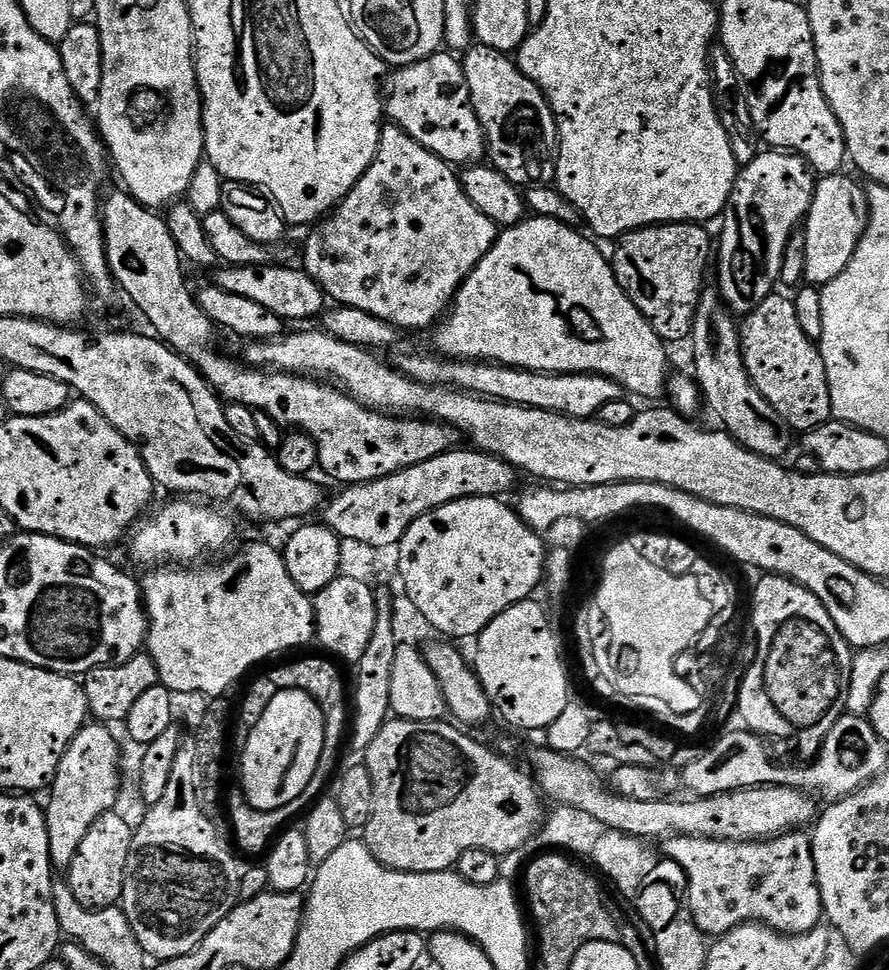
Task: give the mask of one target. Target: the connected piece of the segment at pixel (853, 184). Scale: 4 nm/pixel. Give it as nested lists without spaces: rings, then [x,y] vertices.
[[[844,175],[819,177],[812,205],[802,225],[806,234],[804,278],[812,286],[831,286],[834,278],[846,270],[868,225],[868,194],[865,185],[859,179],[851,180]]]

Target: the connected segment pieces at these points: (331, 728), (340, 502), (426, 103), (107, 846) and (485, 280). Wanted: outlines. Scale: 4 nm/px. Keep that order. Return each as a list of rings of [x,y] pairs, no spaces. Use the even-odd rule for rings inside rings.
[[[319,655],[304,656],[293,664],[280,664],[267,673],[270,682],[274,682],[277,690],[286,688],[302,690],[306,694],[315,696],[320,709],[324,711],[324,757],[318,762],[315,778],[317,785],[326,783],[331,778],[332,771],[334,771],[333,776],[337,771],[336,759],[342,756],[342,745],[350,728],[350,692],[349,689],[348,692],[344,689],[344,676],[340,673],[341,665],[327,655]]]
[[[457,446],[450,452],[438,454],[426,462],[418,462],[406,470],[398,470],[386,478],[378,478],[365,484],[347,485],[333,500],[331,497],[327,501],[322,512],[322,520],[341,540],[354,539],[376,548],[391,549],[399,545],[400,539],[404,537],[406,530],[410,530],[412,523],[427,512],[433,512],[434,509],[446,506],[450,502],[458,502],[462,498],[490,498],[491,496],[504,498],[507,497],[507,492],[515,493],[516,476],[518,477],[518,469],[510,462],[471,446]]]
[[[437,50],[417,64],[405,64],[393,72],[392,81],[390,76],[386,84],[386,116],[395,127],[450,165],[475,166],[485,159],[484,131],[472,108],[464,66],[451,51]]]
[[[113,810],[102,814],[102,818],[98,818],[98,822],[94,822],[94,826],[90,826],[90,830],[86,833],[86,838],[82,838],[82,846],[78,846],[78,854],[74,854],[74,862],[66,870],[66,882],[70,886],[74,898],[78,898],[78,902],[87,908],[110,908],[119,905],[124,894],[124,879],[126,878],[126,870],[128,869],[128,859],[130,858],[130,846],[132,845],[134,828],[133,825],[128,825],[118,813],[119,811]]]
[[[533,215],[525,218],[519,224],[503,229],[497,235],[492,249],[478,262],[478,266],[464,280],[462,287],[456,291],[456,298],[446,315],[435,325],[431,333],[432,344],[437,353],[453,360],[483,360],[493,364],[504,364],[508,368],[523,368],[526,372],[543,372],[545,374],[587,374],[589,376],[604,376],[607,380],[613,380],[620,385],[625,393],[633,397],[645,396],[648,402],[656,402],[659,396],[663,397],[666,385],[670,379],[668,372],[668,352],[665,341],[650,326],[647,318],[640,313],[638,306],[630,302],[630,298],[622,290],[618,278],[614,274],[612,265],[607,255],[603,256],[582,233],[571,224],[563,224],[557,220],[551,220],[545,216]]]

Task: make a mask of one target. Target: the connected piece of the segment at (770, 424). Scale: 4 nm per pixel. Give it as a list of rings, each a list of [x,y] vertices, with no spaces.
[[[705,287],[700,294],[691,344],[692,360],[696,363],[694,379],[700,385],[700,395],[706,408],[720,419],[719,427],[746,450],[768,460],[783,461],[783,456],[792,448],[793,433],[776,413],[774,406],[770,406],[770,402],[766,402],[766,398],[762,398],[754,386],[742,354],[740,324],[728,305],[720,299],[720,293],[715,287]]]

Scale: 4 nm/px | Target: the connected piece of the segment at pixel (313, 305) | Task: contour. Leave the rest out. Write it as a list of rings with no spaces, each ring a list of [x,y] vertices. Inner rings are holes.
[[[279,262],[263,264],[257,268],[224,266],[215,273],[217,276],[214,284],[226,290],[226,294],[238,294],[238,298],[250,298],[250,302],[258,302],[258,306],[278,314],[278,318],[285,322],[312,320],[316,315],[317,319],[326,308],[324,291],[309,278],[307,272],[296,268],[283,268]]]

